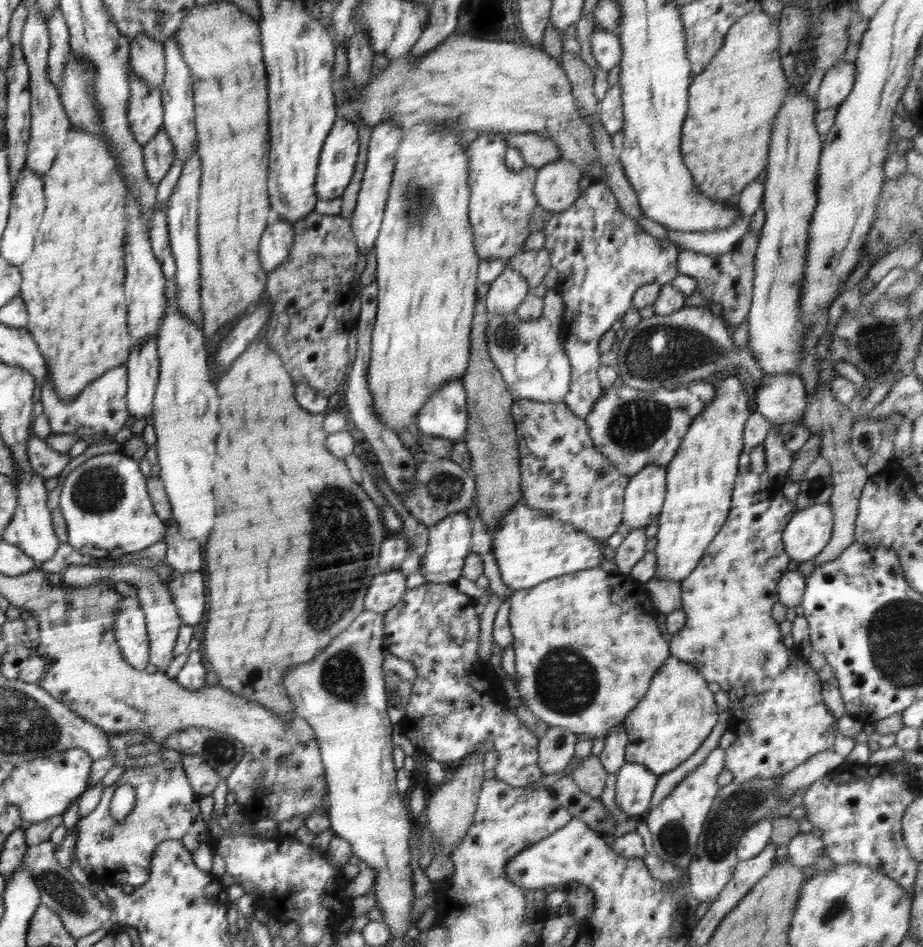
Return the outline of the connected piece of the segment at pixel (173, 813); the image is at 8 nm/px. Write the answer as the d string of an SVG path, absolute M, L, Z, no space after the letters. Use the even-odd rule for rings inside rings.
M164 760L148 767L132 767L126 769L116 782L109 787L104 787L102 797L96 808L87 816L79 817L77 822L78 835L76 835L75 857L78 859L82 870L88 874L93 884L108 884L119 888L123 884L132 884L137 887L146 883L150 878L153 866L154 850L158 844L166 840L180 840L186 850L190 852L194 864L202 870L209 872L212 868L213 850L210 846L211 826L207 823L199 807L200 796L192 789L190 781L184 772L181 761ZM130 785L134 788L135 801L132 811L124 819L116 819L110 812L112 795L118 787Z

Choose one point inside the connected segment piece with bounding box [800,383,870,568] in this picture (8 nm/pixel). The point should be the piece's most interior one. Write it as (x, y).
(826, 417)

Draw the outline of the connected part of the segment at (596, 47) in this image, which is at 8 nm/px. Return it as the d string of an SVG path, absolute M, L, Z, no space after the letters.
M595 27L588 42L590 42L592 54L602 70L609 71L620 64L621 45L619 35L614 35L614 33L602 31L600 27Z

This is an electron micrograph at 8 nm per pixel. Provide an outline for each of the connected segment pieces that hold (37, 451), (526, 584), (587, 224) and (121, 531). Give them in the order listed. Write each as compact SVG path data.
M36 435L30 436L28 454L33 470L46 479L58 478L71 460L67 453L52 450L44 439Z
M523 501L508 509L499 521L491 543L501 579L513 591L532 588L545 580L600 567L606 560L602 541L554 519L549 512L527 506Z
M606 180L592 182L581 192L578 200L570 208L553 213L543 231L546 235L544 249L549 253L550 264L558 271L557 289L565 304L562 333L571 364L571 381L570 390L562 401L576 416L586 420L586 415L592 411L596 399L603 392L597 377L597 370L601 366L598 342L611 329L612 324L622 319L625 312L632 307L631 302L638 288L650 283L664 286L679 275L677 259L680 251L672 241L664 237L652 236L636 219L626 215Z
M122 452L106 453L88 458L76 470L66 475L59 508L68 525L67 543L76 552L98 560L115 560L124 554L138 552L163 540L165 527L153 510L152 498L148 492L148 478L142 474L139 463L134 457L124 456Z

